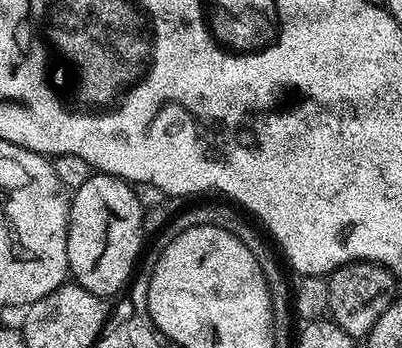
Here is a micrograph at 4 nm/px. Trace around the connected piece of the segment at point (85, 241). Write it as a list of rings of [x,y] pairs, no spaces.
[[[94,172],[87,184],[83,184],[83,188],[72,191],[67,228],[67,260],[72,281],[87,288],[87,292],[95,292],[104,299],[108,299],[109,294],[119,293],[121,289],[124,291],[127,283],[134,277],[135,267],[143,254],[141,214],[143,215],[143,207],[135,196],[133,186],[114,174]]]

